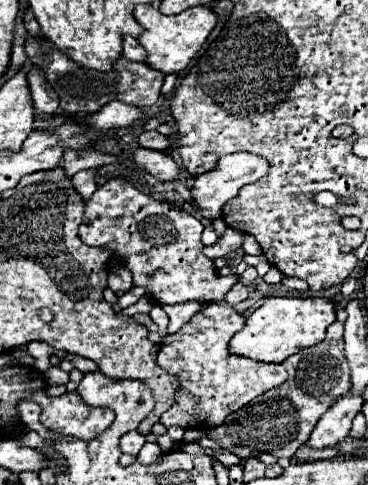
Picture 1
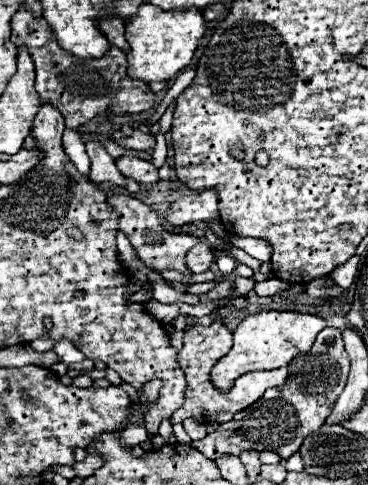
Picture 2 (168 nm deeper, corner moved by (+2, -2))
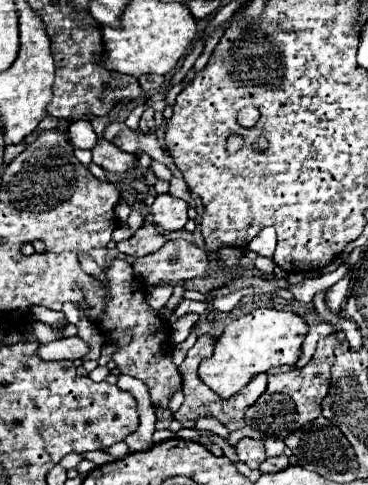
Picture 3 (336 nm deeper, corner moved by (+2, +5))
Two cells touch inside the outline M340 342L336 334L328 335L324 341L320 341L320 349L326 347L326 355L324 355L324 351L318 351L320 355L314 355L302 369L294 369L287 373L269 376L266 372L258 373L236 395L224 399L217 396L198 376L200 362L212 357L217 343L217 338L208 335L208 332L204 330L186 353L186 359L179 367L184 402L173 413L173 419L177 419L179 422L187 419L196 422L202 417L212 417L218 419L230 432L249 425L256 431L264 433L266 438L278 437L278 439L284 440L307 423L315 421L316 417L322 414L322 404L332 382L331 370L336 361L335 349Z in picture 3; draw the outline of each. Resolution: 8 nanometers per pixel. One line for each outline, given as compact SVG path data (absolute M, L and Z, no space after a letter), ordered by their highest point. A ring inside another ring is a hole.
M204 330L196 339L196 343L194 343L188 353L186 353L186 359L182 361L179 367L179 373L182 379L181 391L183 392L184 402L182 402L182 406L173 413L173 419L177 419L179 422L183 422L187 419L196 422L196 420L202 417L212 417L216 420L218 419L218 421L225 425L225 427L231 432L245 427L245 411L250 405L253 405L258 397L264 393L264 390L267 389L268 375L266 372L256 374L256 376L254 376L254 378L250 380L241 391L228 399L217 396L210 387L207 387L205 383L202 382L200 376L198 376L200 362L202 362L203 359L212 357L216 343L217 338L208 335L208 332Z
M336 334L328 335L324 341L320 341L320 349L326 347L326 355L324 355L324 351L318 351L320 355L314 355L302 369L269 375L267 389L245 411L245 425L264 433L266 438L278 437L278 439L284 440L307 423L315 421L316 417L322 414L322 404L330 390L331 370L336 361L335 349L340 342Z

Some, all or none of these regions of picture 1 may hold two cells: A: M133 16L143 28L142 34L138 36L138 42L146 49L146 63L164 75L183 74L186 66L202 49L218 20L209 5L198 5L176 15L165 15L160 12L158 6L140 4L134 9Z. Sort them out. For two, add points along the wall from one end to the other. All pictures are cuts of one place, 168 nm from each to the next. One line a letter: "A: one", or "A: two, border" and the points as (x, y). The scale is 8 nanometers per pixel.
A: one

